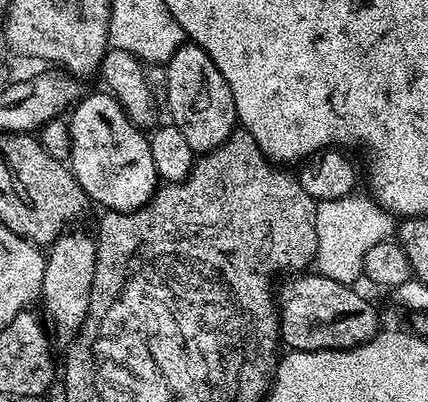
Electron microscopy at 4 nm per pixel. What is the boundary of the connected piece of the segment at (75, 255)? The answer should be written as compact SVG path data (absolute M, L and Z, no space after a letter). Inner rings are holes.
M68 230L55 239L46 253L47 265L43 279L41 305L47 310L46 319L51 319L50 327L53 336L63 346L70 345L71 341L79 334L85 318L91 309L91 287L95 277L95 252L97 240L94 235L86 236L83 232ZM55 327L55 332L54 328Z

